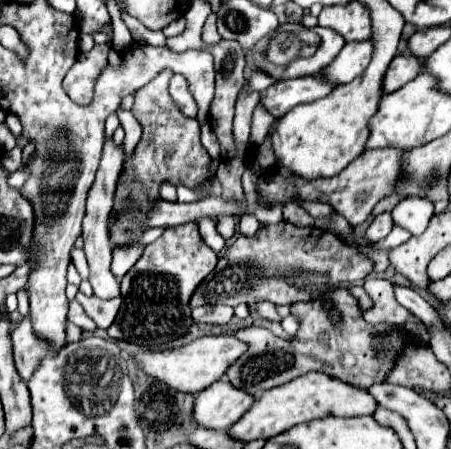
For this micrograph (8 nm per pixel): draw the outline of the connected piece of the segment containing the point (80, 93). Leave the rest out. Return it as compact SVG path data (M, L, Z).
M111 43L93 47L91 53L79 53L77 63L71 67L71 71L63 79L63 89L67 95L79 103L91 103L93 99L93 85L99 77L101 69L107 65L107 53L111 49Z

